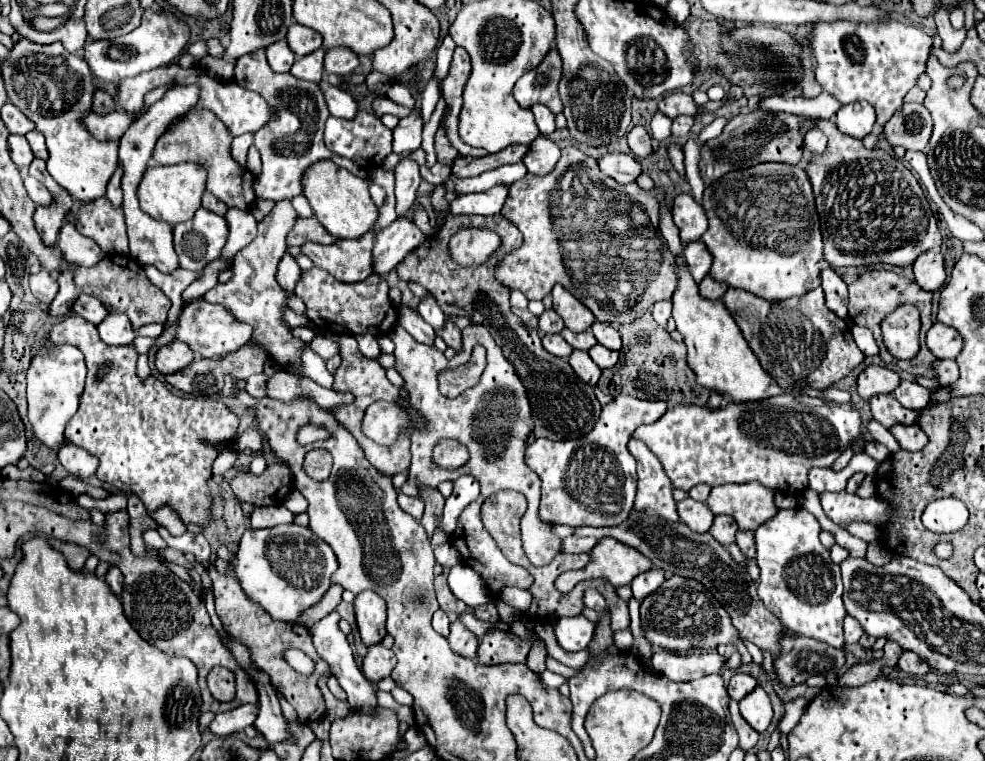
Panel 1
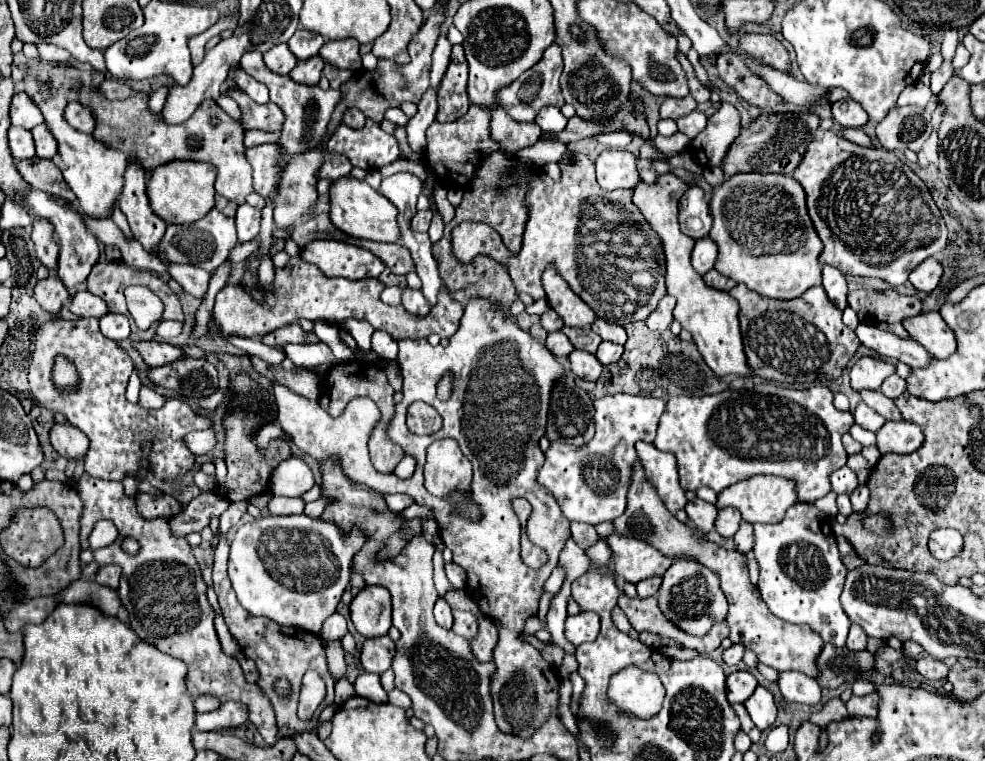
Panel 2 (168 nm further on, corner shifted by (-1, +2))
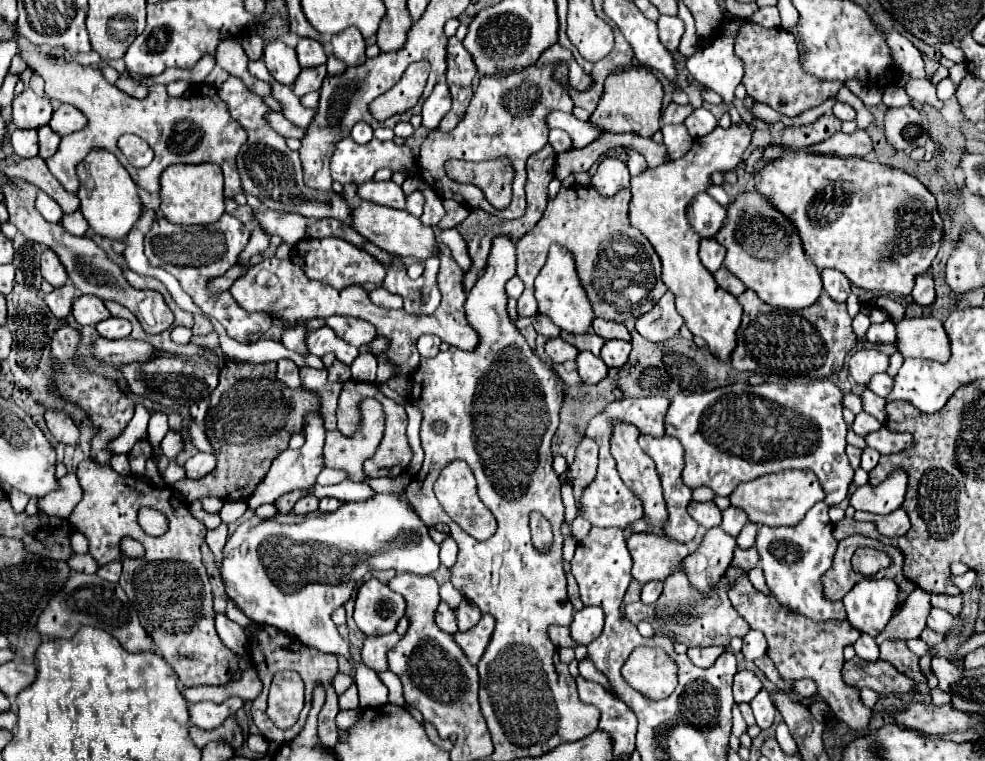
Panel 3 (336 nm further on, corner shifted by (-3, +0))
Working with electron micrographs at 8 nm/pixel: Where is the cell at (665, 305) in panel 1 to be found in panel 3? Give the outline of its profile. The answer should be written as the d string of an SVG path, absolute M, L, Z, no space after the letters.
M666 291L662 299L656 301L652 311L636 319L636 329L642 333L644 339L656 343L656 341L666 341L668 337L674 337L682 327L682 323L684 321L674 307L674 295Z

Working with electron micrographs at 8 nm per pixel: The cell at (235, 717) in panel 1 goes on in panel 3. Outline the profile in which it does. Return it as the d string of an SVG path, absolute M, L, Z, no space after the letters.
M230 697L220 705L210 703L210 701L194 703L188 707L190 709L190 721L192 721L192 725L196 725L200 729L216 729L228 717L232 717L242 705L244 705L244 701L240 697Z

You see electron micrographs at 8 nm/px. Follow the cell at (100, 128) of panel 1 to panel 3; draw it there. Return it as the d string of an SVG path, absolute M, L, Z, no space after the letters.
M60 105L60 109L52 115L52 119L50 119L48 125L58 135L64 137L64 135L76 133L76 131L82 131L88 125L88 119L76 107L72 107L72 105Z

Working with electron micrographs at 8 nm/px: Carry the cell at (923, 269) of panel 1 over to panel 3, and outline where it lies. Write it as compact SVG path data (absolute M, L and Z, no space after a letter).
M928 273L916 277L912 297L918 305L930 305L934 301L934 279Z

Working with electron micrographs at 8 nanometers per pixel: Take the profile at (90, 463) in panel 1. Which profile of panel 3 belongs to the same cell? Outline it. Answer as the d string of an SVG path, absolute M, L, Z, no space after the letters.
M46 411L46 425L56 441L64 445L78 445L80 429L64 411Z

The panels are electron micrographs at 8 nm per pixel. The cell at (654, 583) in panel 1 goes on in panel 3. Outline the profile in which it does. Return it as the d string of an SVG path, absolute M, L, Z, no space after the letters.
M660 581L646 583L646 585L642 587L642 603L646 603L646 605L654 603L654 601L660 597L660 593L662 593L662 583L660 583Z

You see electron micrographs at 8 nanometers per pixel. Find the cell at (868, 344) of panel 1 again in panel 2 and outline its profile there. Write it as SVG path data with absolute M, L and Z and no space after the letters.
M860 323L858 329L856 329L856 335L858 335L862 345L870 347L880 357L898 359L898 361L904 361L910 367L918 367L918 369L926 367L932 359L932 355L928 351L924 351L922 345L918 345L916 341L902 339L888 329L880 329L880 327L874 327L874 325Z

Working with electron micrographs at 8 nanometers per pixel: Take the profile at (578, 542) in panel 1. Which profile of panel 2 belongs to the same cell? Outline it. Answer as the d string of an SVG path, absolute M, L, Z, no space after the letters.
M572 523L570 529L572 529L574 541L576 541L582 549L584 549L584 547L590 547L594 541L598 541L596 529L594 529L592 525L588 525L588 523Z

